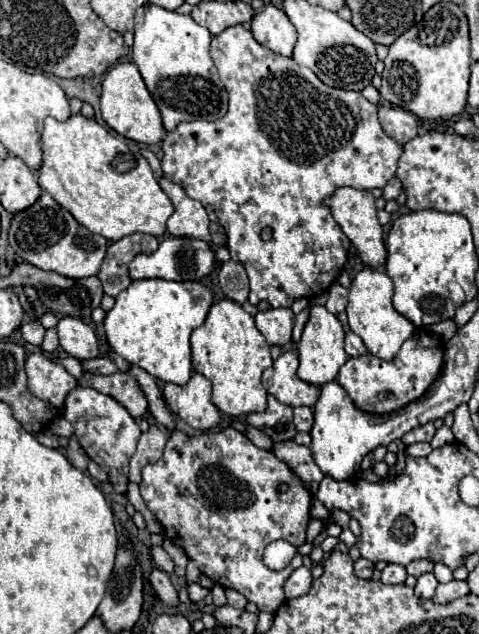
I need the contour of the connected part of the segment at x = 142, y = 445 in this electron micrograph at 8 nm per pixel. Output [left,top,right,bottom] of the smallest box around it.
[130,426,166,482]

